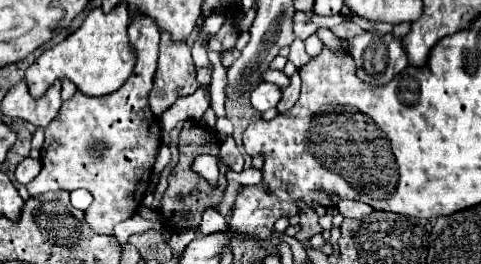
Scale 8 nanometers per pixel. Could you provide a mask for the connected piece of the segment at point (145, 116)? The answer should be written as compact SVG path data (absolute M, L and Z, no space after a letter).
M131 20L129 24L129 40L131 46L137 52L137 64L129 80L113 94L109 96L85 96L83 92L75 92L73 98L63 102L61 112L57 118L45 128L45 144L41 148L41 172L37 178L33 178L27 184L27 190L31 196L49 192L49 190L75 190L85 188L93 194L93 204L85 210L85 222L91 226L97 234L113 234L113 226L131 218L145 196L145 190L149 186L149 176L153 170L159 138L161 138L161 124L157 116L149 110L147 94L153 86L153 74L157 68L157 56L159 56L159 34L157 24L153 20Z

